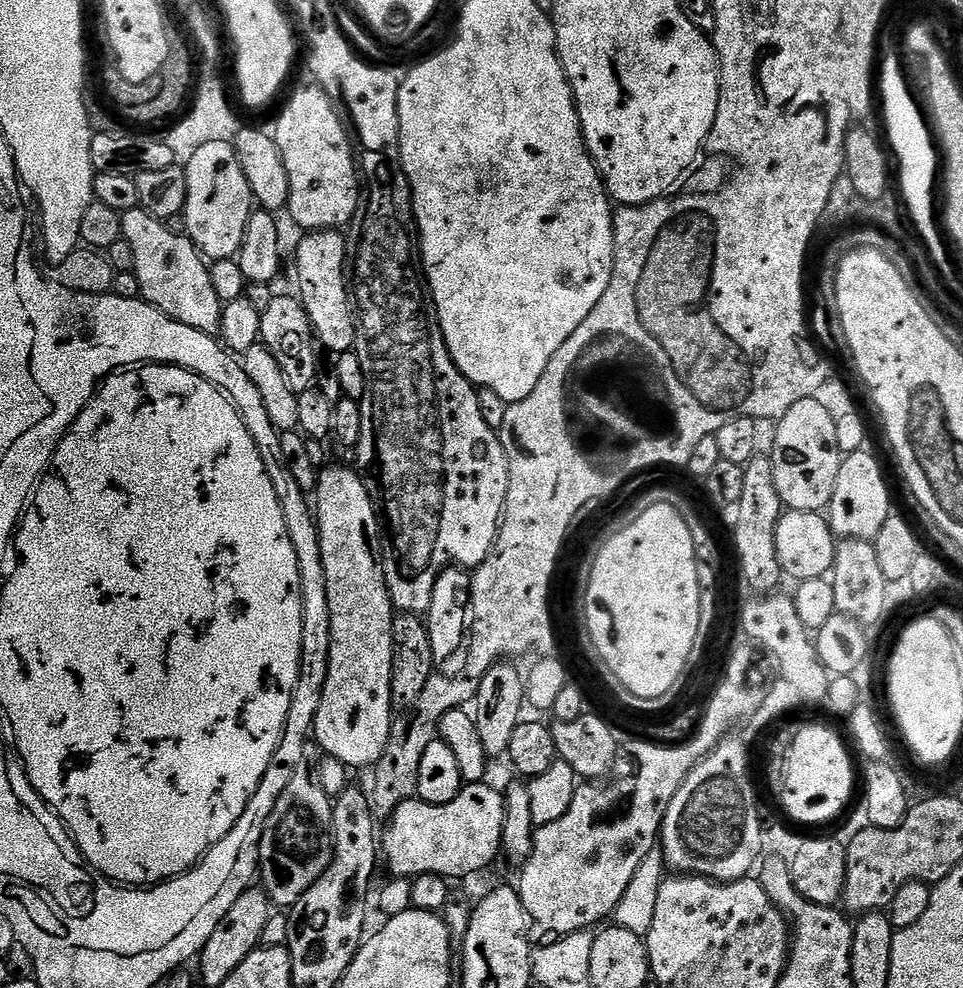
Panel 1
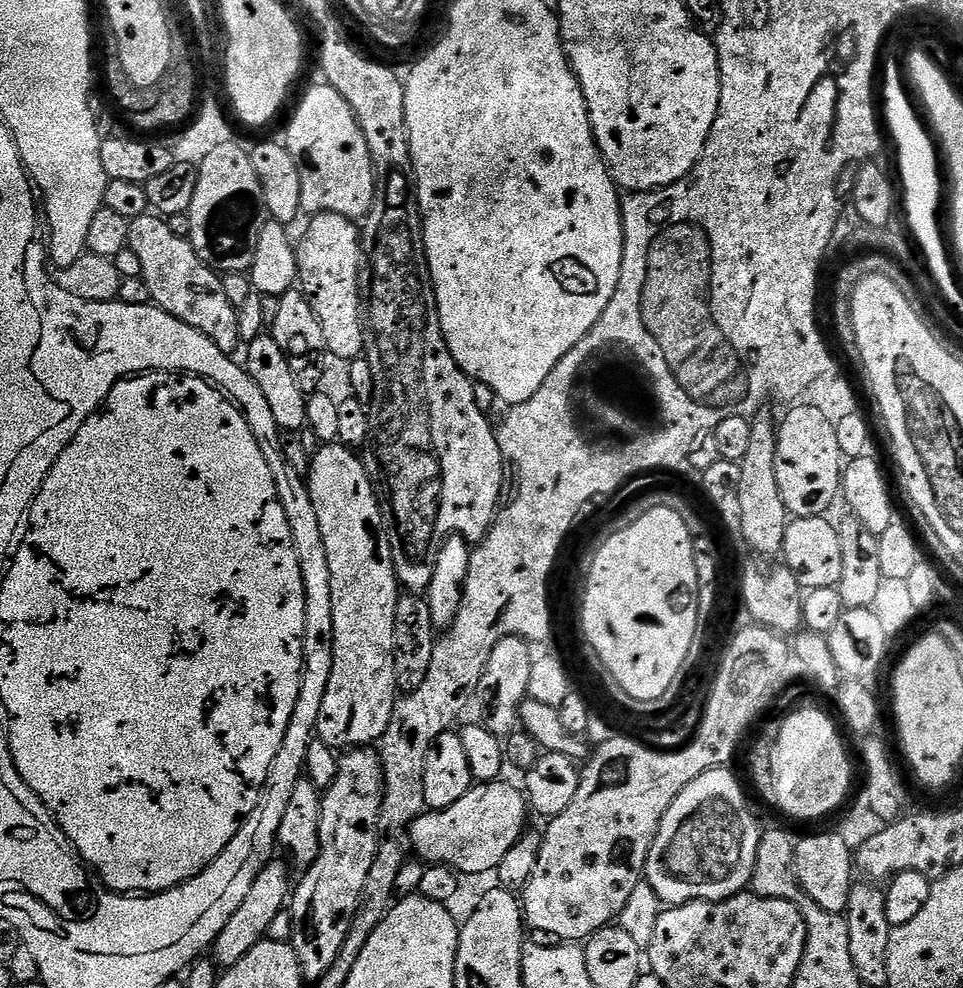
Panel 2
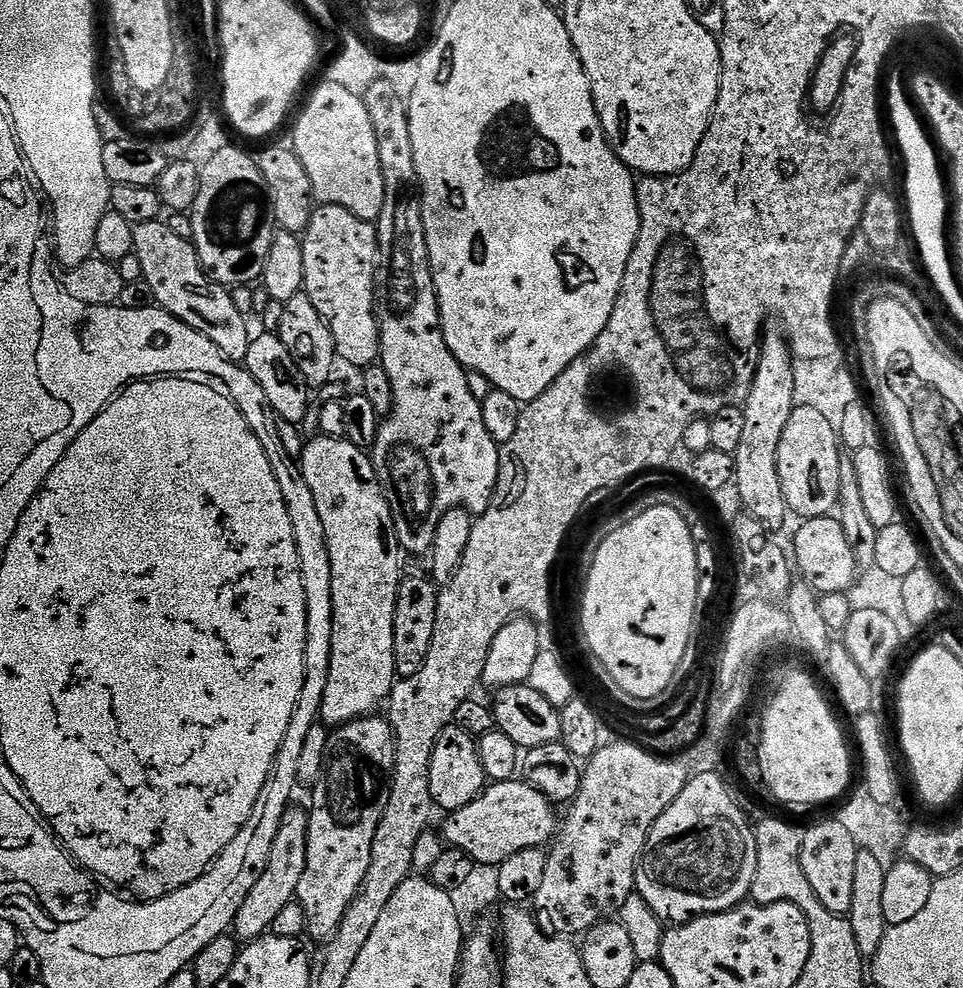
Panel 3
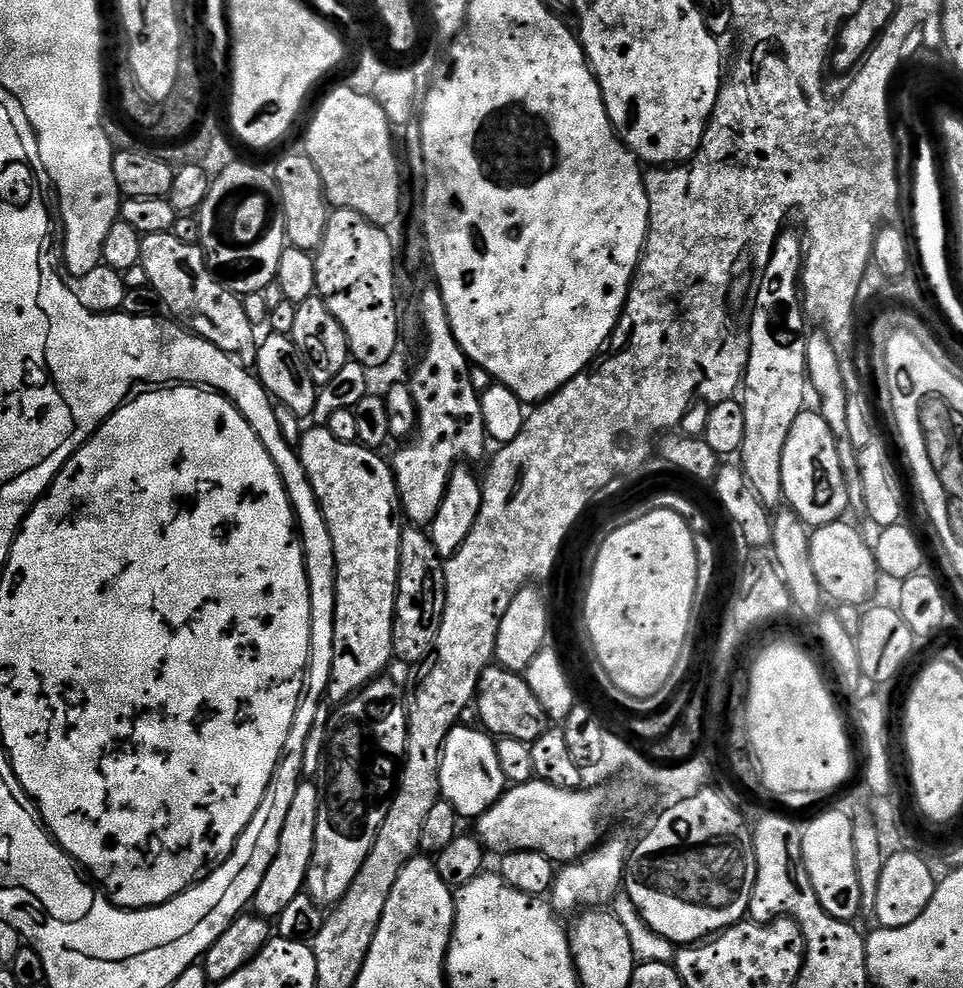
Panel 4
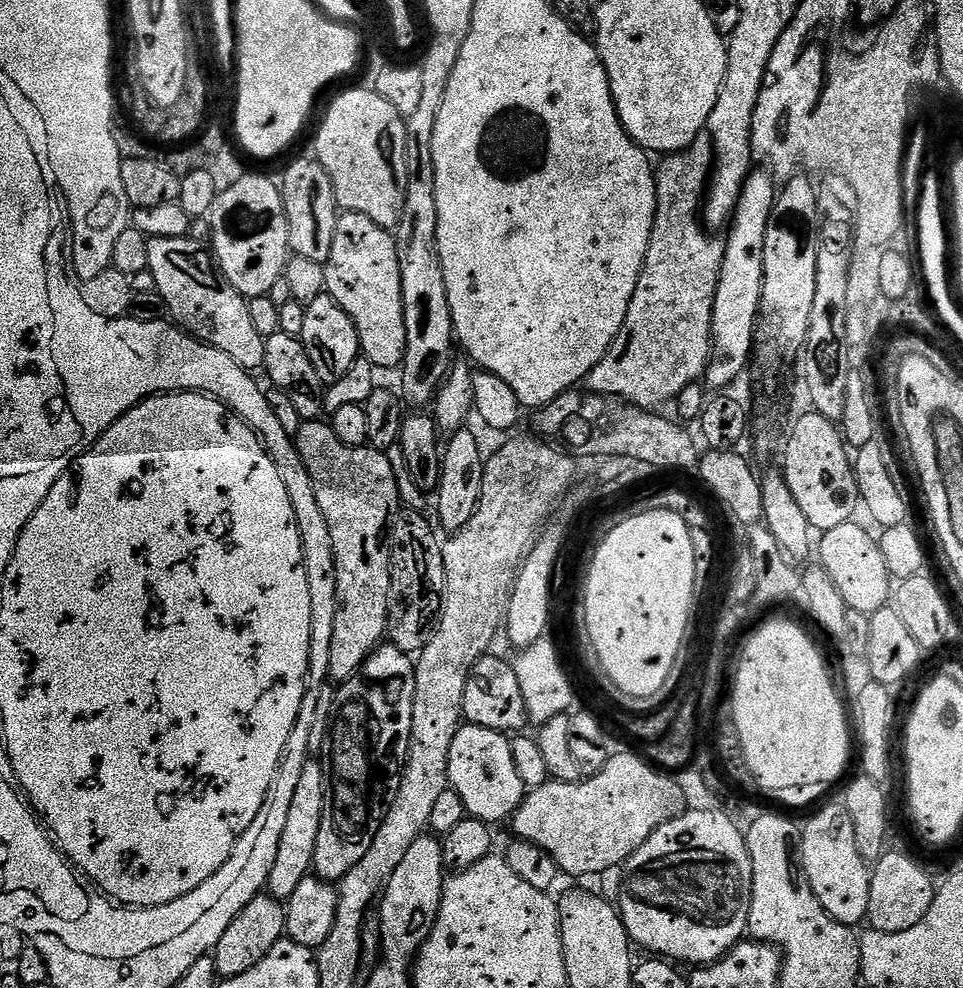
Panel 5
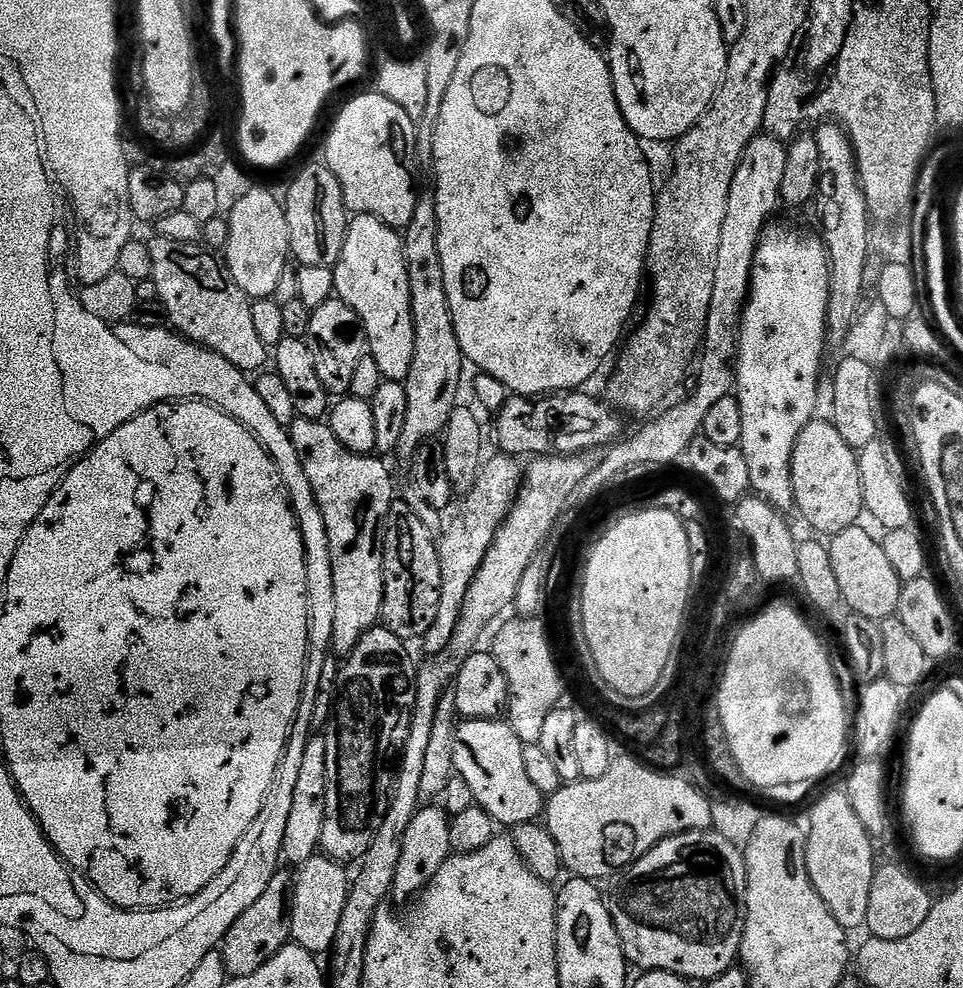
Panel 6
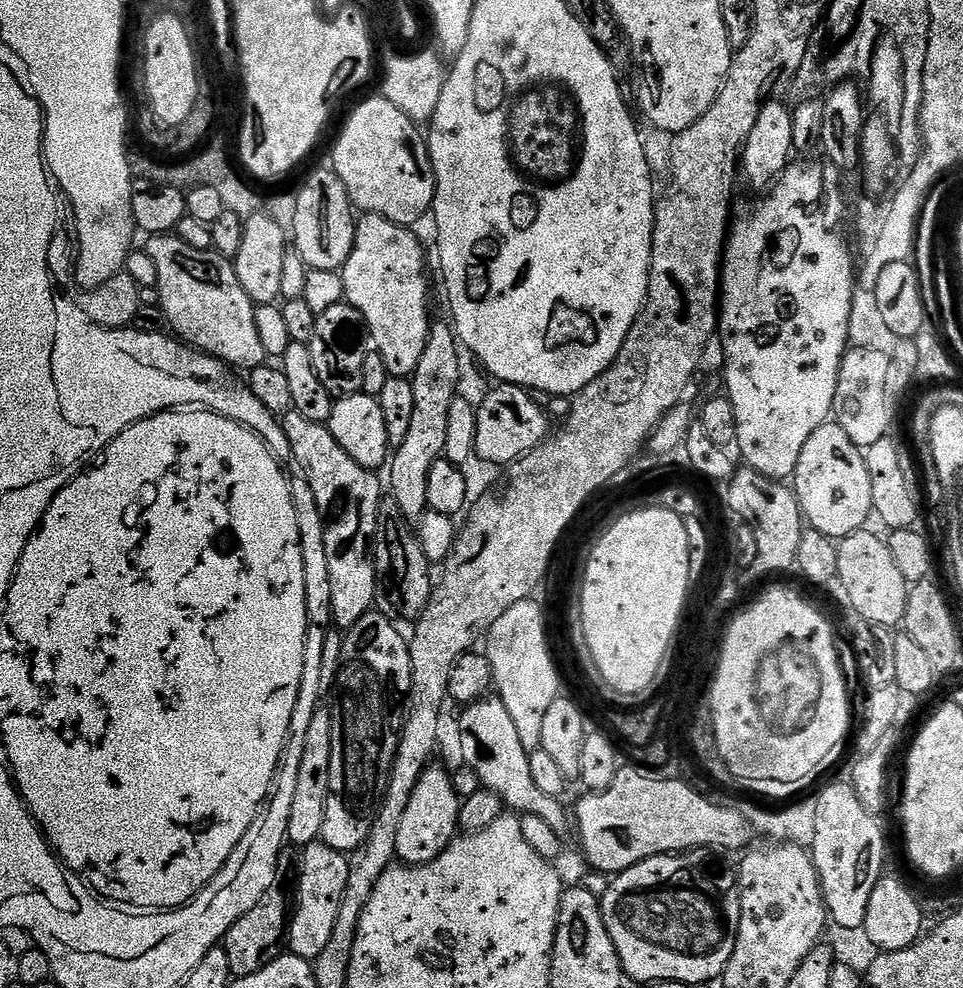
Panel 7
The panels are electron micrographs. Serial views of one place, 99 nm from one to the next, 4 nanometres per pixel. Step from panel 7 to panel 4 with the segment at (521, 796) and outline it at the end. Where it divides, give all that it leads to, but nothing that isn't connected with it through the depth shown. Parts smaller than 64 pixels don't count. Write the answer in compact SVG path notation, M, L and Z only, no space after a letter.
M457 726L452 728L450 730L450 734L446 738L446 742L444 743L444 749L440 755L440 794L446 802L450 802L454 806L457 817L464 819L465 816L466 819L472 820L471 822L476 822L479 821L482 814L486 814L486 810L490 810L490 806L494 806L494 802L498 802L501 796L504 795L506 791L506 781L504 775L502 774L502 766L498 763L496 740L493 739L493 737L488 734L488 732L481 730L479 727L476 727L477 729L464 727L465 726Z

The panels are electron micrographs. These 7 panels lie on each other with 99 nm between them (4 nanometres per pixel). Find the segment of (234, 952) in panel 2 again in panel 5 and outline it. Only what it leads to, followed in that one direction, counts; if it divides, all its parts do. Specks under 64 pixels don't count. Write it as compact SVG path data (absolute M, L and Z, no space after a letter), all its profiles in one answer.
M310 758L302 768L301 779L294 790L289 817L286 818L285 829L282 830L282 842L278 842L278 862L274 862L274 870L270 870L266 892L276 900L287 902L298 884L313 871L314 846L318 846L327 782L323 763L319 759Z

